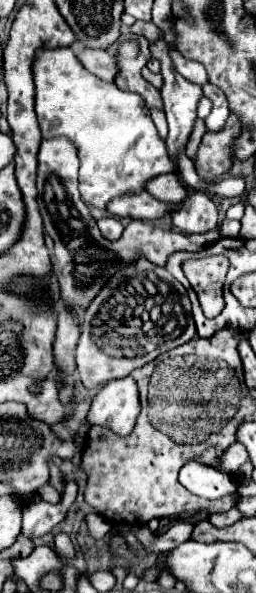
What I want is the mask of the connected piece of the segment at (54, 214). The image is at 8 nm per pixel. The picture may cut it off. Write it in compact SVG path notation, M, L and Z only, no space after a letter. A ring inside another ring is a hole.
M67 137L43 139L39 147L39 171L37 171L37 189L39 189L39 209L43 215L43 225L47 235L53 237L55 249L51 253L51 267L59 283L61 301L73 313L81 313L97 297L103 285L127 265L133 265L141 257L153 265L165 267L169 255L177 251L197 251L207 243L219 239L217 231L205 235L181 235L175 231L165 231L153 227L141 219L133 219L119 241L109 241L101 235L97 221L91 217L89 207L81 201L77 189L77 149Z

